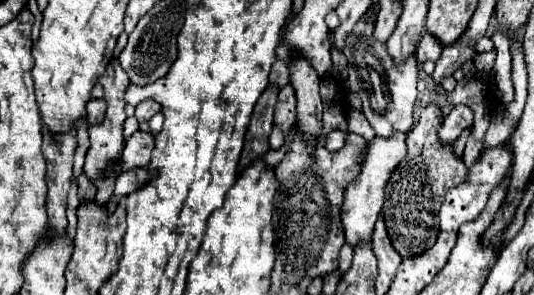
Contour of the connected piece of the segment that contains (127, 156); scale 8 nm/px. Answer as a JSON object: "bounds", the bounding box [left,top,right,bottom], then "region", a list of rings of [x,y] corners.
{"bounds":[122,131,154,171],"region":[[[136,131],[132,137],[126,139],[126,145],[122,151],[122,171],[146,167],[150,163],[152,149],[154,149],[154,135]]]}

